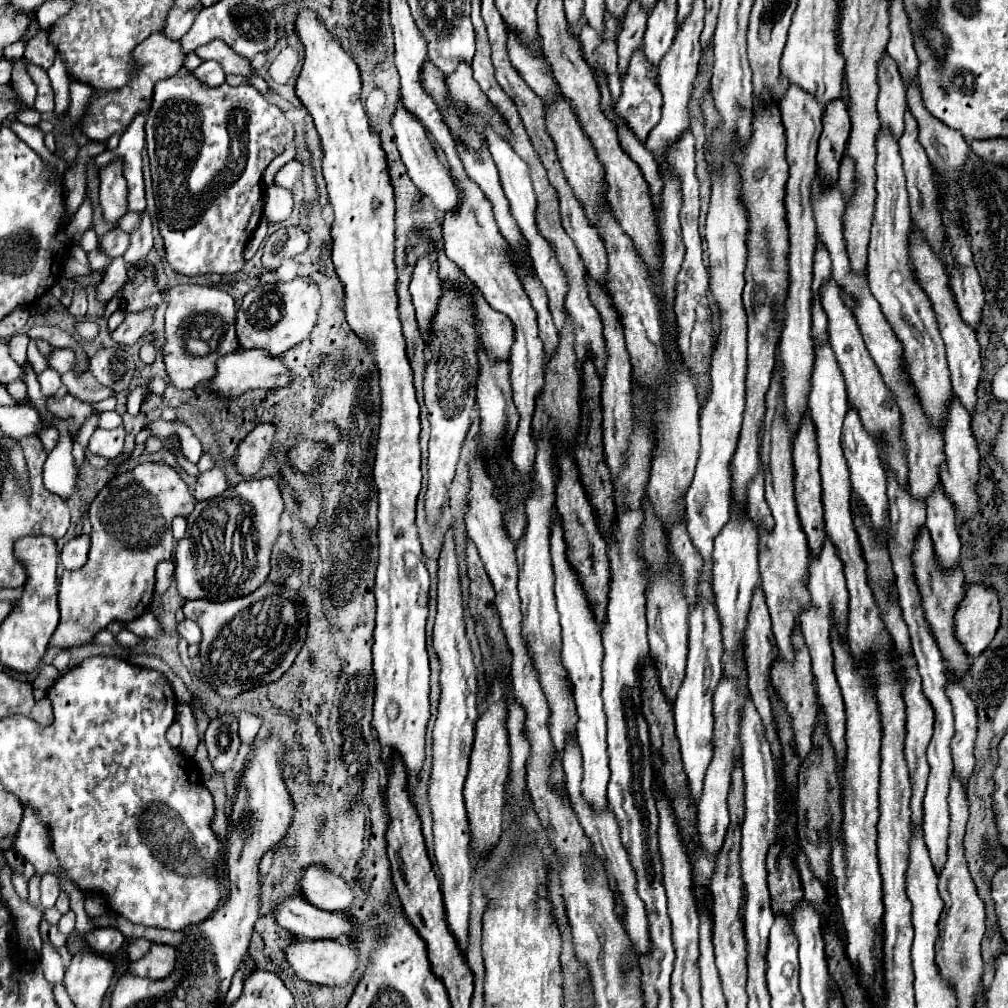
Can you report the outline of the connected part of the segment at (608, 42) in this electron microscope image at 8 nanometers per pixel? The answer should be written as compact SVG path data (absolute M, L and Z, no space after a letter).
M606 10L602 36L590 24L584 24L580 32L582 56L590 68L594 62L594 64L600 64L604 72L608 72L608 86L610 86L614 100L618 100L620 84L622 84L620 74L618 74L618 54L616 54L616 38L620 34L620 28L622 28L622 20L618 20L614 14Z

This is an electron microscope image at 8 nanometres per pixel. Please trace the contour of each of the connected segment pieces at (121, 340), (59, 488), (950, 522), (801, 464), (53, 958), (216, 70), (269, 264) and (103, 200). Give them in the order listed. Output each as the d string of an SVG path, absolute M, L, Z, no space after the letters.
M138 312L138 314L128 314L124 322L112 332L112 340L116 344L124 346L134 346L140 336L150 328L152 324L152 314L154 312Z
M64 428L60 430L60 442L58 446L48 454L48 460L44 464L44 486L50 492L56 492L60 498L68 500L74 494L78 472L72 464L72 440L64 436Z
M934 488L926 502L926 526L936 544L936 558L942 568L960 564L960 538L956 530L956 510L944 488Z
M804 416L804 426L800 426L800 432L794 440L794 496L796 496L796 508L798 518L802 524L802 530L808 536L810 554L816 558L822 550L826 530L824 530L824 508L822 508L822 486L820 486L820 472L818 472L818 444L816 444L816 428L810 422L810 416Z
M44 942L44 948L48 948L48 950L42 952L42 958L40 958L40 966L42 966L44 978L46 978L50 984L58 984L58 982L62 982L62 978L64 978L62 958L60 958L60 954L52 948L52 944Z
M202 62L196 70L194 70L194 74L204 82L204 84L208 84L208 86L220 86L220 84L224 84L224 70L220 68L220 64L216 64L216 62Z
M290 226L274 232L264 242L262 266L266 270L276 270L284 260L290 260L304 252L308 246L308 234L300 226Z
M114 160L100 170L100 206L106 222L116 226L118 218L126 214L126 180L122 174L122 162Z

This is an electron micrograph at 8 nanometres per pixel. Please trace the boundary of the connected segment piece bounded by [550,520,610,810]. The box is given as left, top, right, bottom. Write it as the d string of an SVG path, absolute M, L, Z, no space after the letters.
M560 520L552 524L552 564L554 564L554 588L562 624L562 660L570 672L570 680L574 684L576 706L580 712L578 720L578 742L584 756L584 776L582 776L582 796L594 810L606 810L606 786L610 780L610 766L608 766L608 744L606 744L606 712L602 702L602 658L604 646L600 644L600 626L592 620L592 612L588 608L588 600L584 600L584 592L580 592L578 576L572 572L564 552L564 532L560 528Z

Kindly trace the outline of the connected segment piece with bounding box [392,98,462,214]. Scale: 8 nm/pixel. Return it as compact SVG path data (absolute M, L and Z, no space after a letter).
M398 98L398 102L396 102L396 112L392 116L392 128L394 128L394 134L396 134L396 144L398 144L402 162L408 168L408 176L412 178L416 188L426 198L430 198L430 202L434 204L434 208L440 214L456 212L460 208L460 204L462 204L460 190L454 186L454 182L448 176L448 172L444 172L444 168L440 168L440 162L436 160L436 152L432 152L432 146L428 144L424 126L420 124L420 120L410 110L406 110L406 106L402 104L402 98Z

